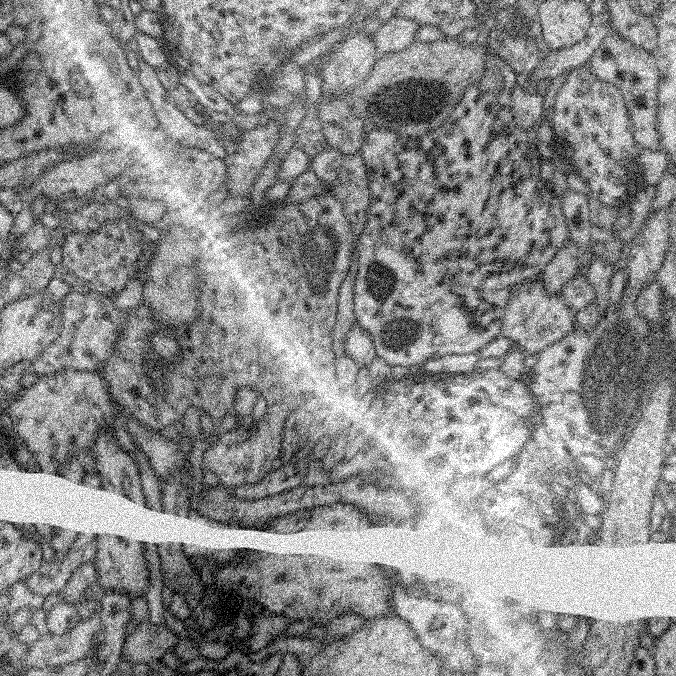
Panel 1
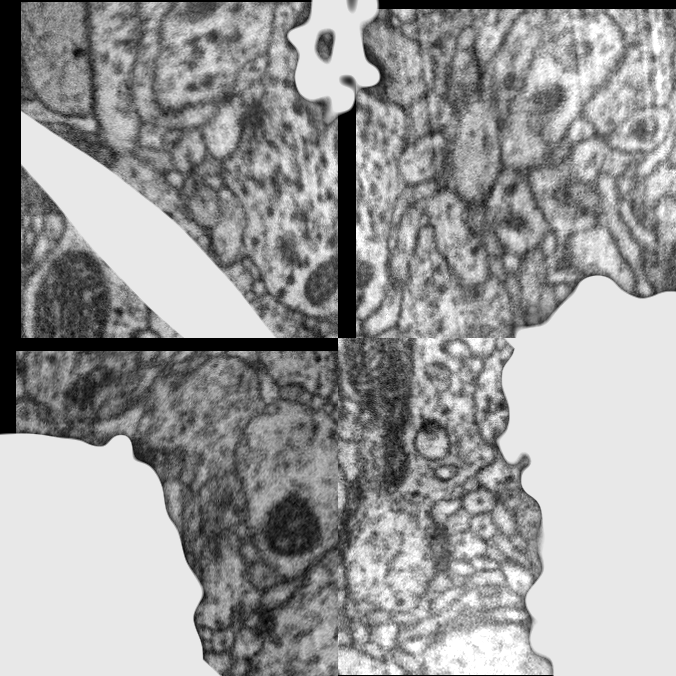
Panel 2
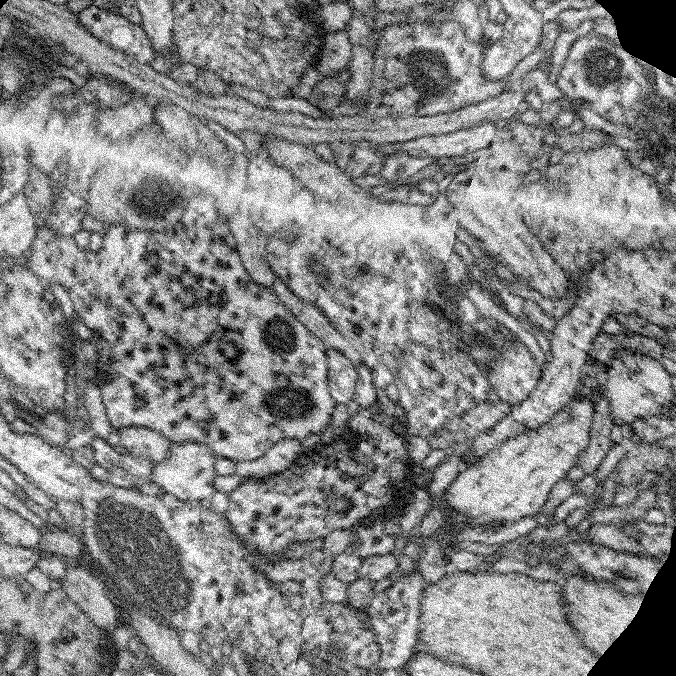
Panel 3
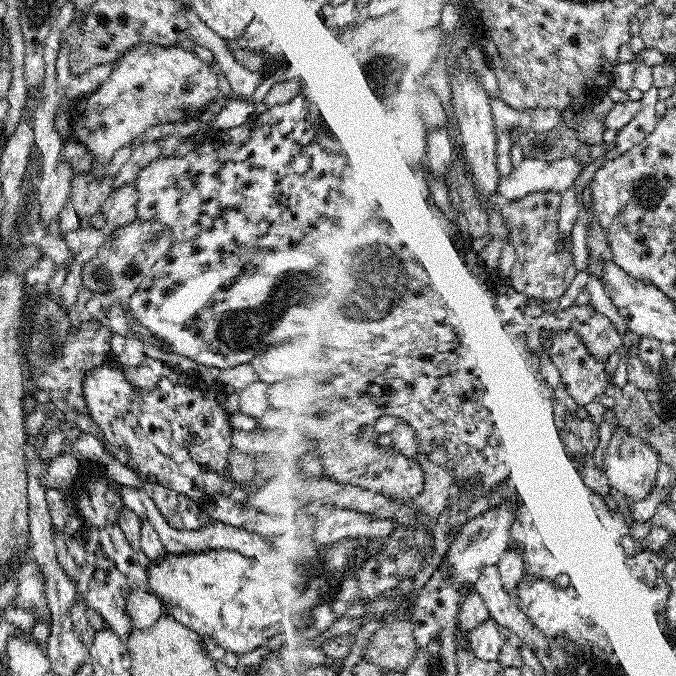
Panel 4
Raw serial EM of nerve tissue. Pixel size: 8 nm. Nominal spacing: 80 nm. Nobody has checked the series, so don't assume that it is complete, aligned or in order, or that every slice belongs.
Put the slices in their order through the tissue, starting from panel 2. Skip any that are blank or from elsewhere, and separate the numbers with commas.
2, 3, 1, 4

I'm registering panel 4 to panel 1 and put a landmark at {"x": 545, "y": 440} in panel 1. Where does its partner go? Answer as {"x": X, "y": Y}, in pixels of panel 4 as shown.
{"x": 86, "y": 408}

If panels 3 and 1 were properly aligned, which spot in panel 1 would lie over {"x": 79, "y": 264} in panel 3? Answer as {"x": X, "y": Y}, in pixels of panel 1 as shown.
{"x": 521, "y": 98}

